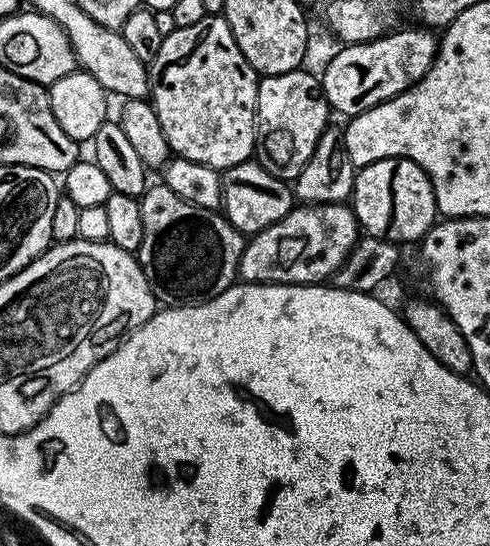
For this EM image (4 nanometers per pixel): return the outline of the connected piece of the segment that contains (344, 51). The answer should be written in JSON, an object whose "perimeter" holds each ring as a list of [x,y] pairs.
{"perimeter":[[[416,28],[417,30],[397,30],[386,32],[381,37],[370,42],[350,42],[340,47],[341,51],[325,66],[325,71],[320,71],[321,91],[329,102],[330,111],[334,115],[345,114],[352,116],[362,114],[371,108],[375,108],[381,102],[391,100],[399,96],[408,88],[413,86],[433,67],[433,61],[437,55],[439,38],[432,29]]]}

